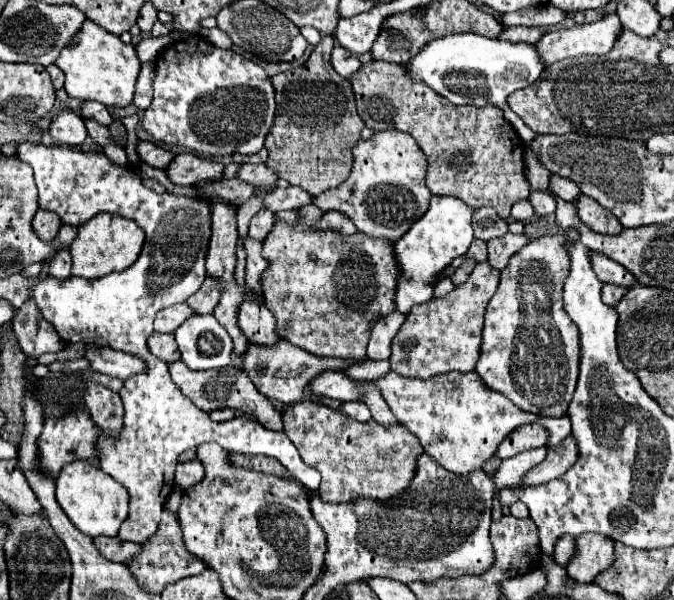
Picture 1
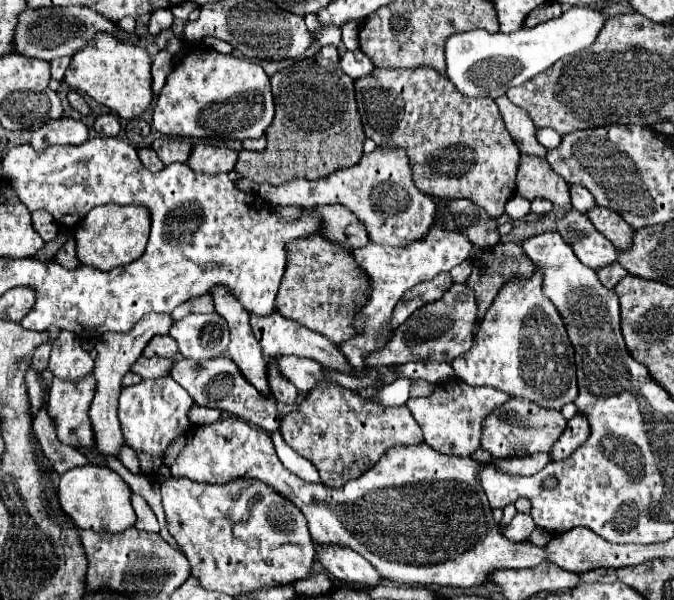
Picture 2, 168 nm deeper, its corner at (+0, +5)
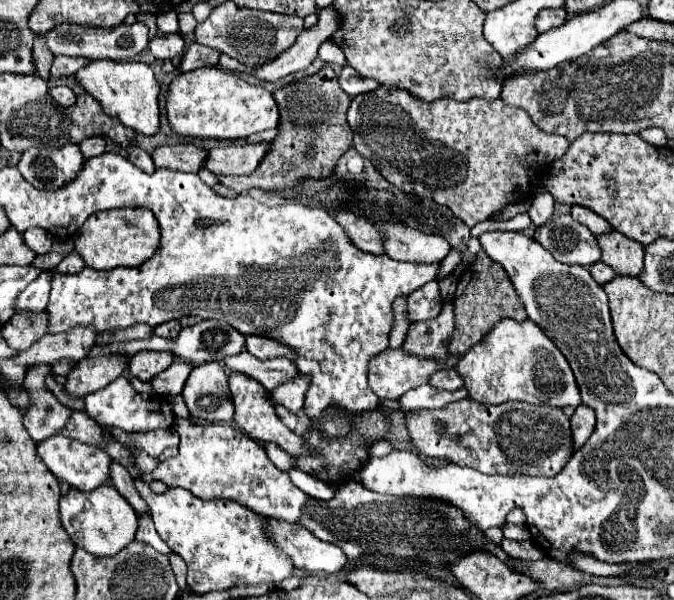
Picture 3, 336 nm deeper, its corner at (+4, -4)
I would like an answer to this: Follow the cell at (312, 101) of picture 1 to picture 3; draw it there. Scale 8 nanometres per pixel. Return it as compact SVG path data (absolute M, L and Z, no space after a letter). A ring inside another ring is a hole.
M325 65L315 75L297 79L273 91L273 97L277 101L279 115L281 115L279 135L271 141L273 151L265 155L265 159L259 163L253 175L219 177L219 181L225 187L237 193L245 193L253 187L265 189L265 191L285 191L309 179L321 181L325 177L331 177L341 155L353 145L353 131L349 129L349 123L347 123L347 109L349 109L351 97L345 95L345 91L341 91L331 65ZM309 147L313 147L311 157L305 155Z

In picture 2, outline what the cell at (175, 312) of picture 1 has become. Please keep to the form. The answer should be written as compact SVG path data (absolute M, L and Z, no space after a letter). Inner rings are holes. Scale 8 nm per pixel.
M145 314L129 332L105 332L99 340L95 350L99 352L95 358L95 380L97 380L97 390L95 390L95 398L91 402L89 408L89 420L93 426L93 434L95 434L95 446L97 452L101 452L103 456L119 456L121 448L125 446L123 440L123 432L119 426L119 418L117 418L117 398L121 392L121 380L123 376L131 370L131 366L137 362L137 358L141 356L143 348L147 346L147 342L157 336L157 334L167 334L169 326L173 324L169 314Z

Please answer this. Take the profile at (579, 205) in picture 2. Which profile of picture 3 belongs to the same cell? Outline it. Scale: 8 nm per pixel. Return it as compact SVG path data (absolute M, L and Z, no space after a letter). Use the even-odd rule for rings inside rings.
M573 205L573 207L571 207L571 215L573 215L573 219L577 219L579 223L587 225L587 227L591 229L593 235L599 235L599 233L607 233L607 231L611 231L611 225L609 225L603 217L599 217L595 211L591 211L591 209L587 209L587 207Z

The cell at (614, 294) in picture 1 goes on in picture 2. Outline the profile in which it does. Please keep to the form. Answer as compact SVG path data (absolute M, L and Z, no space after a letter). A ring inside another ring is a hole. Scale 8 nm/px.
M613 262L613 264L597 270L597 274L599 274L599 280L601 280L601 284L603 284L605 288L615 288L615 284L617 284L621 278L627 276L627 270L621 268L619 262Z

